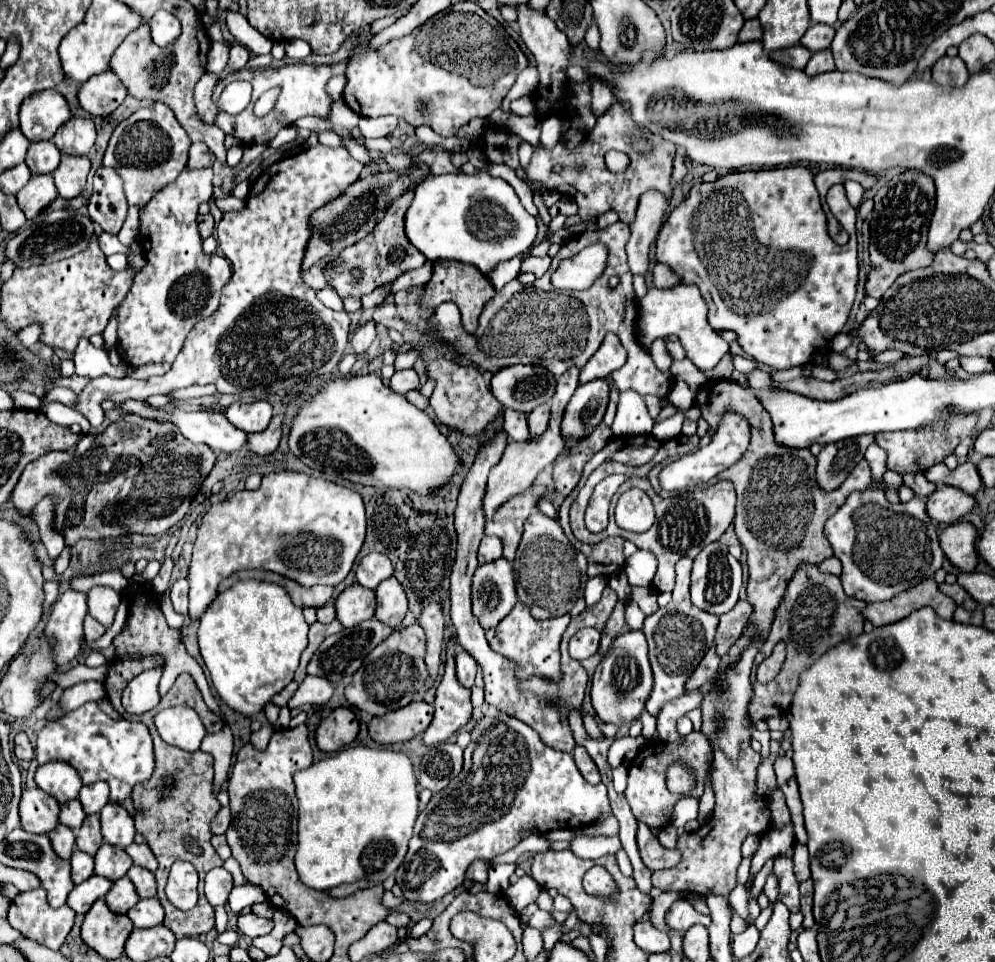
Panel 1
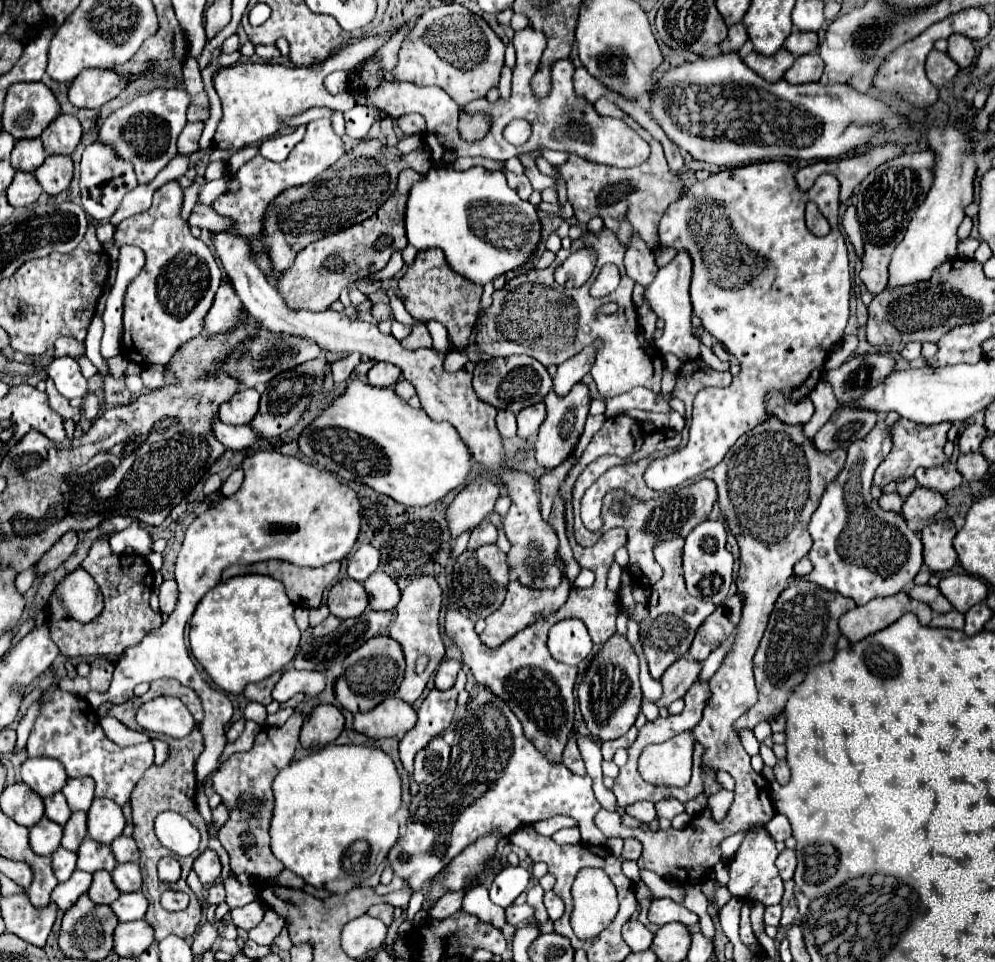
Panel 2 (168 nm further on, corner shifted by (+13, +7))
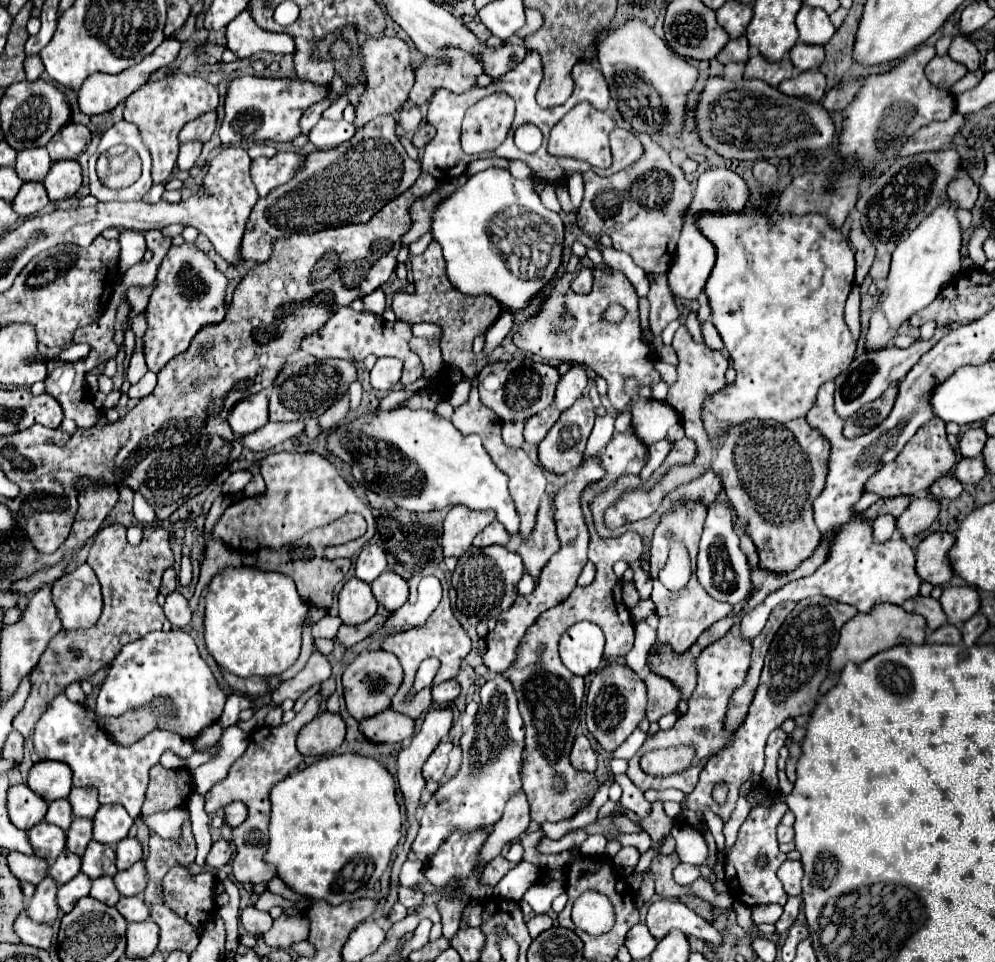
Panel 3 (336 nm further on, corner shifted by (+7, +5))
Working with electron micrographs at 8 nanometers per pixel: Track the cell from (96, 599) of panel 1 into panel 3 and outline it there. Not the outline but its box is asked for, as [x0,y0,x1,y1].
[53,564,101,628]

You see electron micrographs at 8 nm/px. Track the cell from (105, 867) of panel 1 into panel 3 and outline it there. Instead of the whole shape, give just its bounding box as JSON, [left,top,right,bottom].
[81,842,117,880]

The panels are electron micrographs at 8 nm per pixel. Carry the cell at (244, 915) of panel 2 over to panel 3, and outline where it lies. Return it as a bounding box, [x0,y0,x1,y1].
[241,906,273,936]

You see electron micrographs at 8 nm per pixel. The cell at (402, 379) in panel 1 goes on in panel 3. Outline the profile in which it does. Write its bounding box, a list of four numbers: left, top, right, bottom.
[371,358,403,390]

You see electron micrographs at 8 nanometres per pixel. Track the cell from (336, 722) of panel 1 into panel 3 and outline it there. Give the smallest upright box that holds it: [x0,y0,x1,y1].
[297,712,345,756]

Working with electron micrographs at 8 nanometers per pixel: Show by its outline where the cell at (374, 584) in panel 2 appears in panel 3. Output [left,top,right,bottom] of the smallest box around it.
[371,572,409,612]

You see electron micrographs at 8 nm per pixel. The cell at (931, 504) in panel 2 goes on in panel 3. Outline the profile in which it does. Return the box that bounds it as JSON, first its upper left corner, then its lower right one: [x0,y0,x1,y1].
[897,498,939,536]

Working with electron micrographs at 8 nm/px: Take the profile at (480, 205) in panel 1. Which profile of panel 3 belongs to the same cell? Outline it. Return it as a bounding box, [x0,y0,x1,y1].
[431,168,563,308]

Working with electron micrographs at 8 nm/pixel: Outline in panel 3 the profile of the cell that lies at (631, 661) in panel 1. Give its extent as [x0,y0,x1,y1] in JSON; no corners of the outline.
[587,664,645,752]

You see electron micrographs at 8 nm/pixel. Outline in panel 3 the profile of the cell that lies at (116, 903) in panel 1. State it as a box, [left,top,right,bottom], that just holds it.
[89,876,121,906]

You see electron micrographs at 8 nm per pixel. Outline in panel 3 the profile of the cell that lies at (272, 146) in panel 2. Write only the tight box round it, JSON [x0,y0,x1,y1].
[309,120,355,150]

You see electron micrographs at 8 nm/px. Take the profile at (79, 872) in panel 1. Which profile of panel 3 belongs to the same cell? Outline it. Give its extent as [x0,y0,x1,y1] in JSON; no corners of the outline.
[49,850,81,884]

